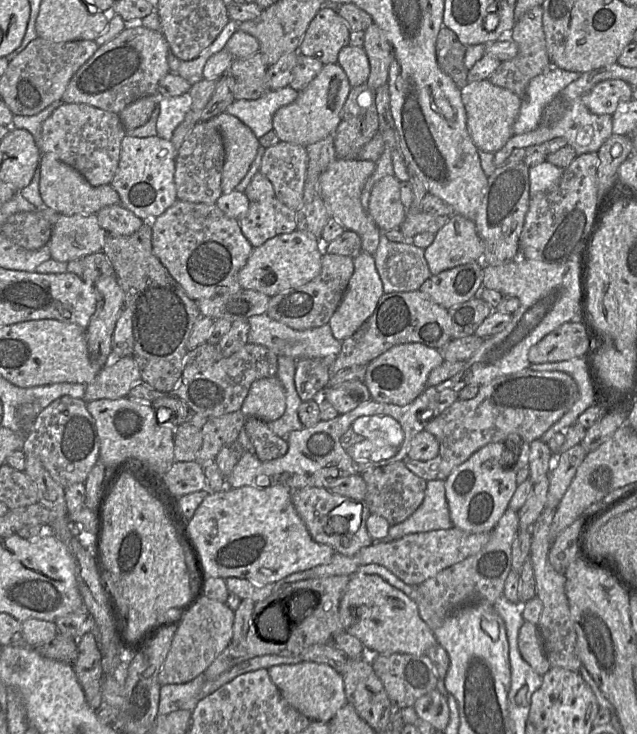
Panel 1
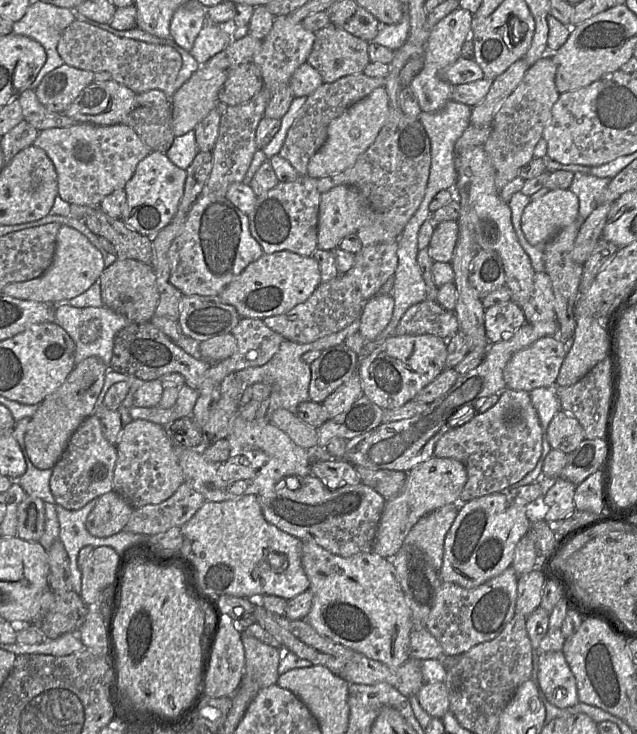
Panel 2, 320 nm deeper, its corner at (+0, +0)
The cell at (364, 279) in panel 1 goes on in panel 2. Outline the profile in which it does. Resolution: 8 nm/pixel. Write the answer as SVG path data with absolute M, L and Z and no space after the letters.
M377 294L367 300L360 316L359 332L366 342L375 340L389 324L394 310L391 295Z

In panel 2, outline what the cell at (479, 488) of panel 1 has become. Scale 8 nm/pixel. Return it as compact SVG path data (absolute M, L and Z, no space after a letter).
M505 493L461 502L445 537L443 565L439 571L441 580L471 589L500 575L512 565L515 548L529 530L526 507L514 503Z

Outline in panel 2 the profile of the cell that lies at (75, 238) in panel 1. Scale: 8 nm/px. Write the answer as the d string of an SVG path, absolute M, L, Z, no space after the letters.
M62 225L56 239L54 260L48 270L35 279L10 283L2 289L2 292L22 300L33 300L49 305L62 304L86 291L98 281L104 269L104 258L101 252L88 238L76 229Z

